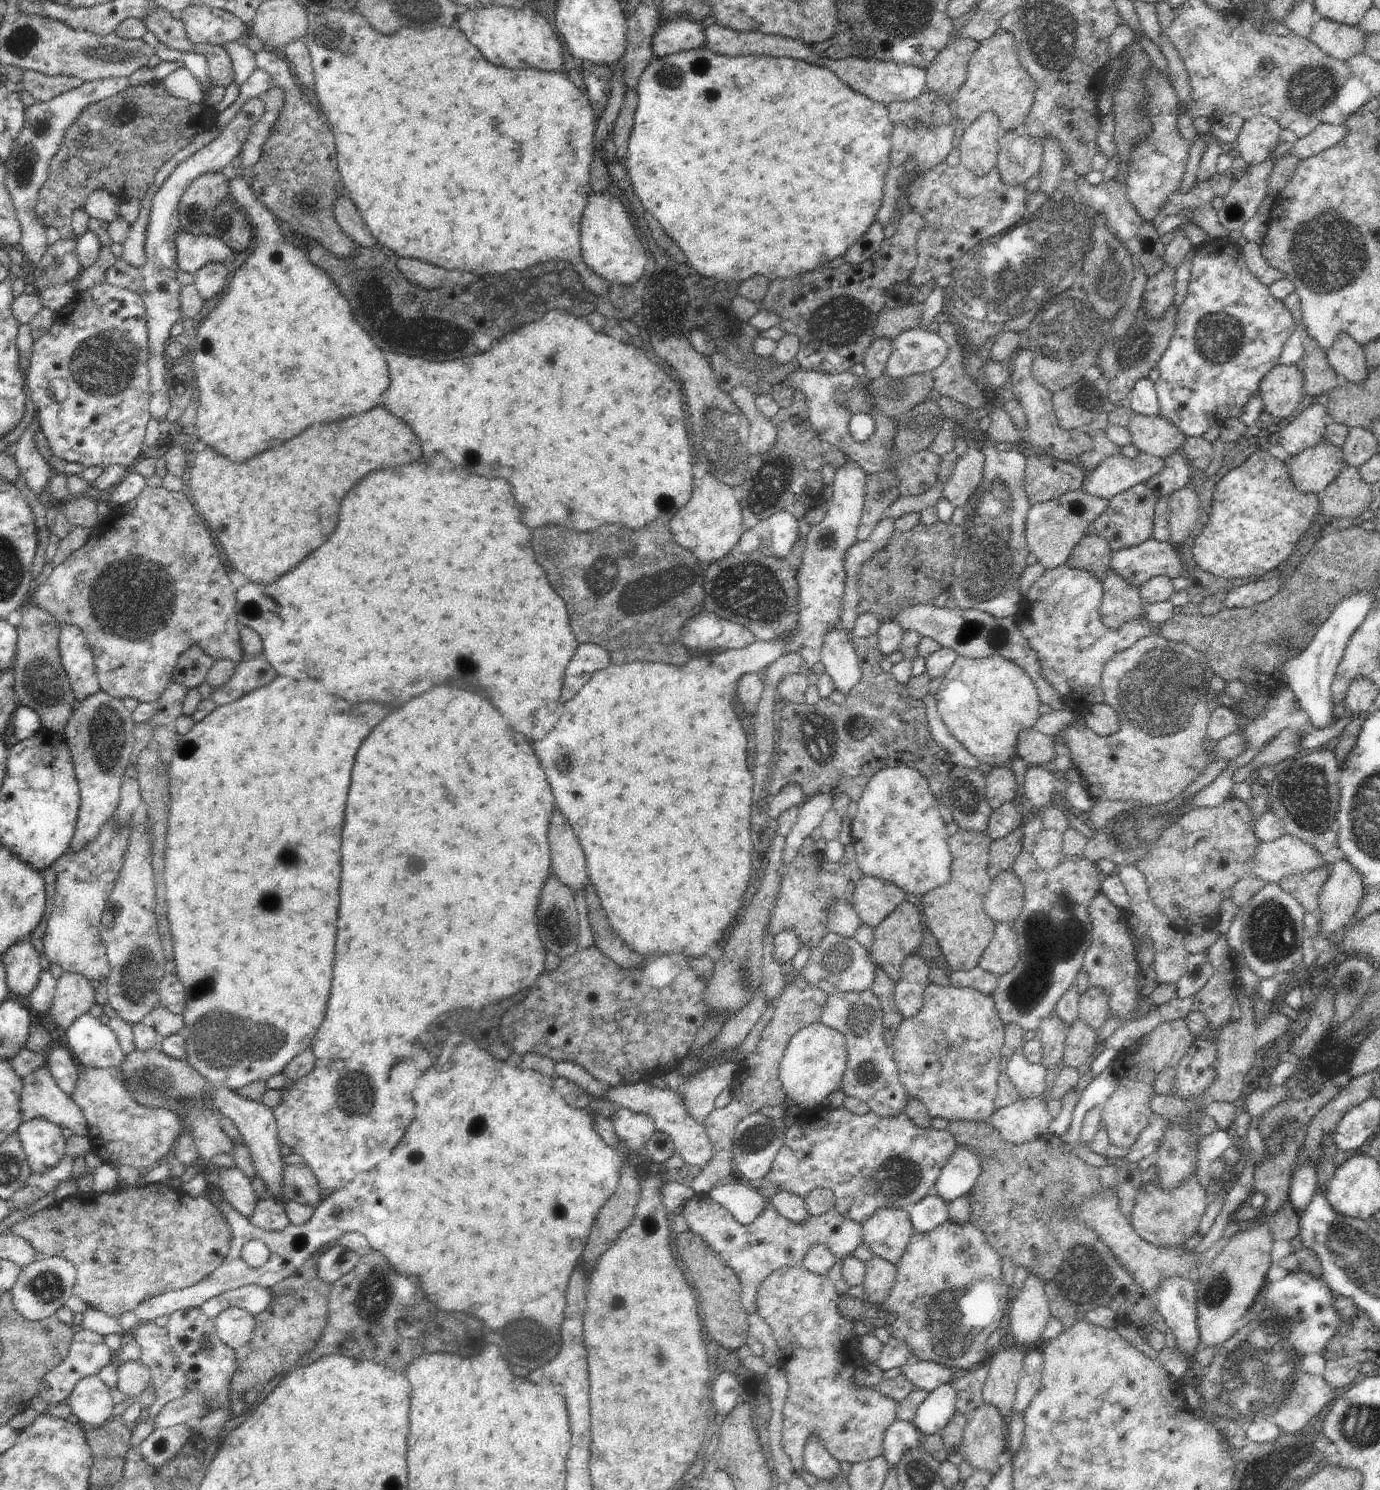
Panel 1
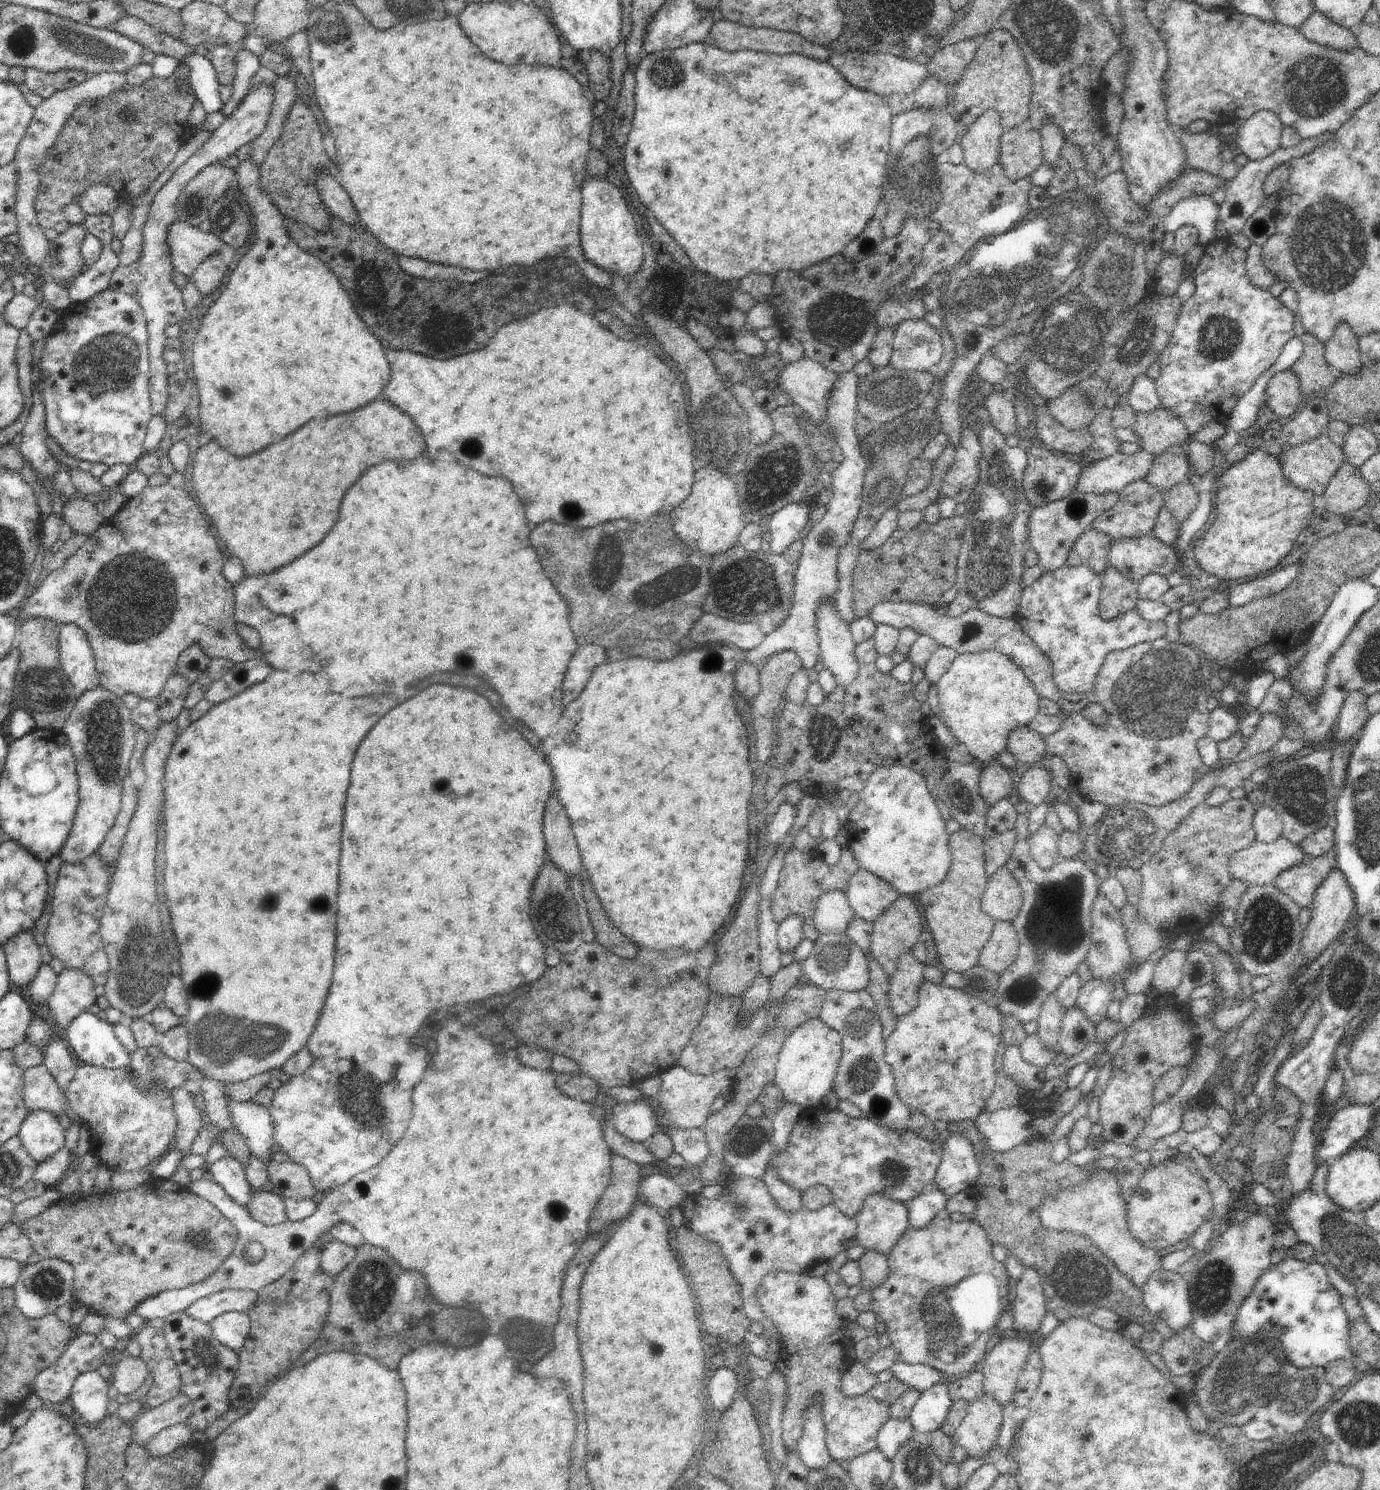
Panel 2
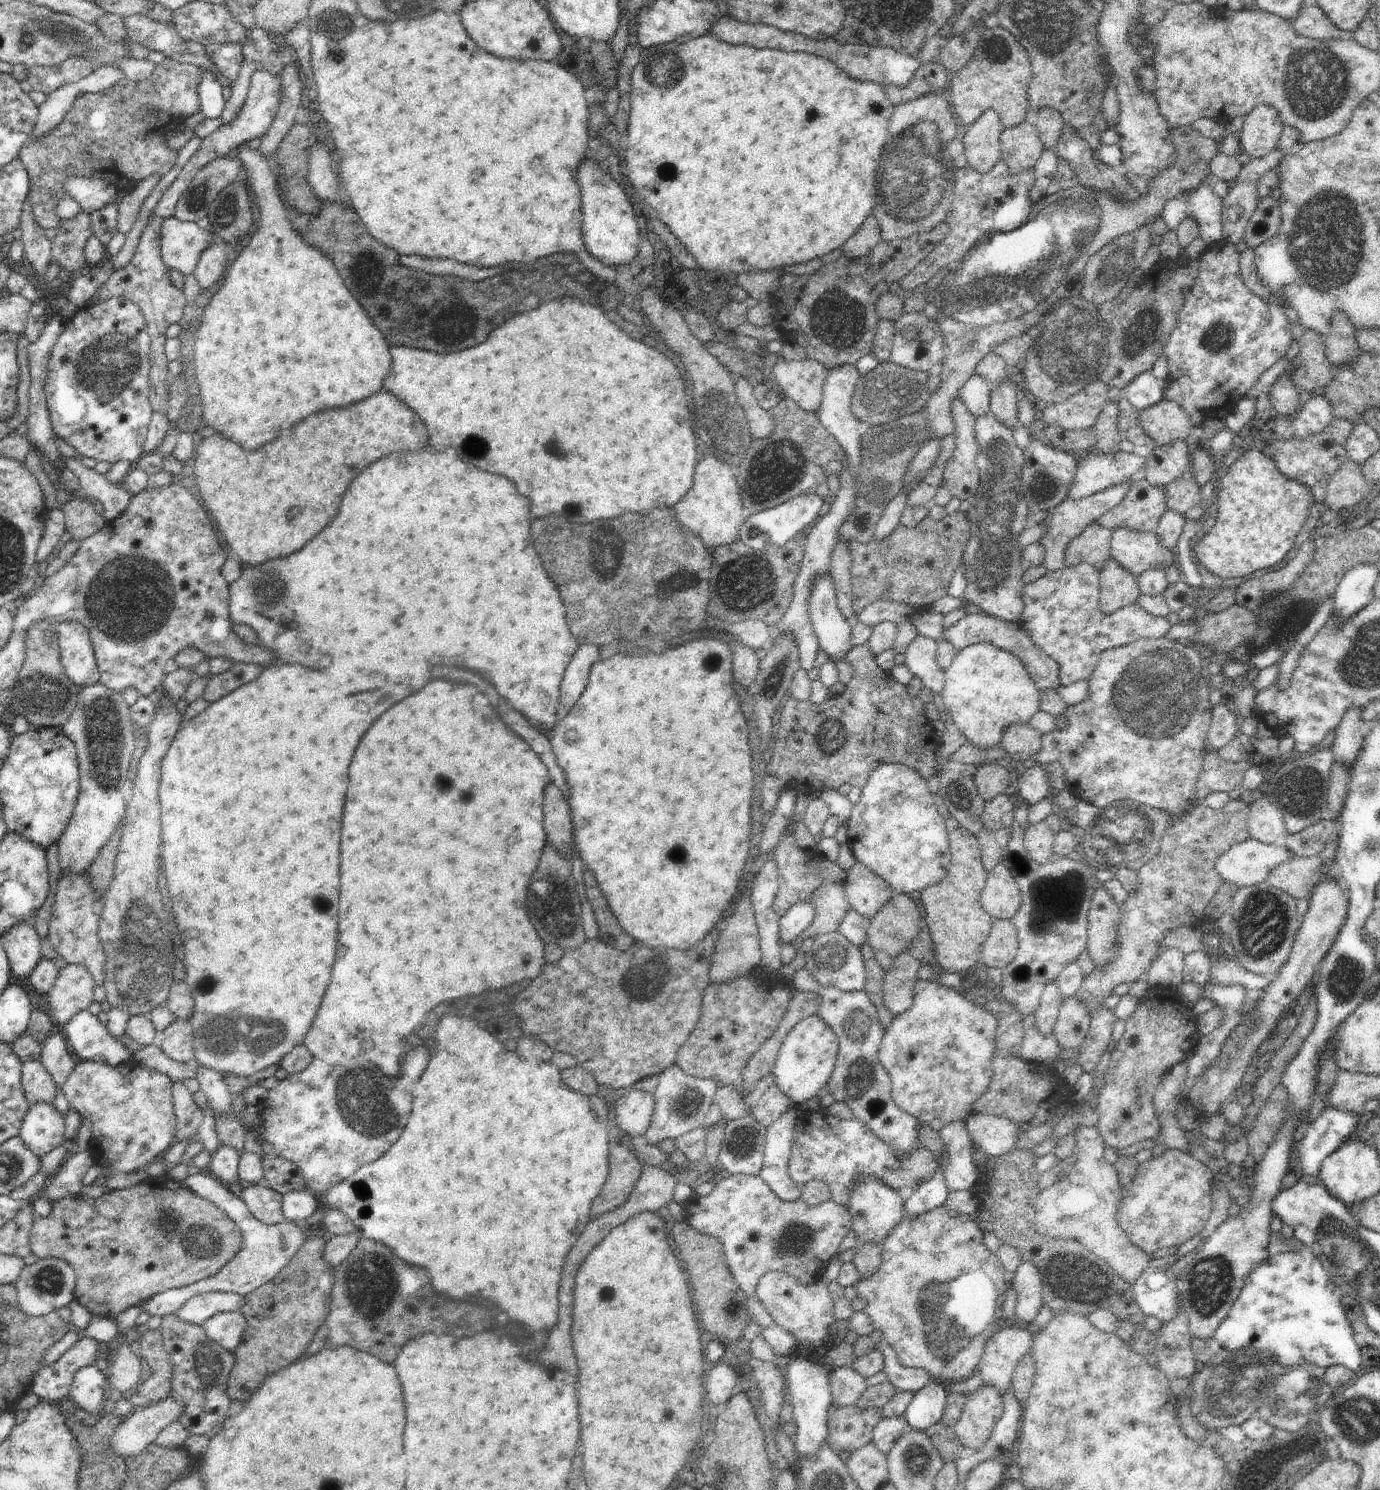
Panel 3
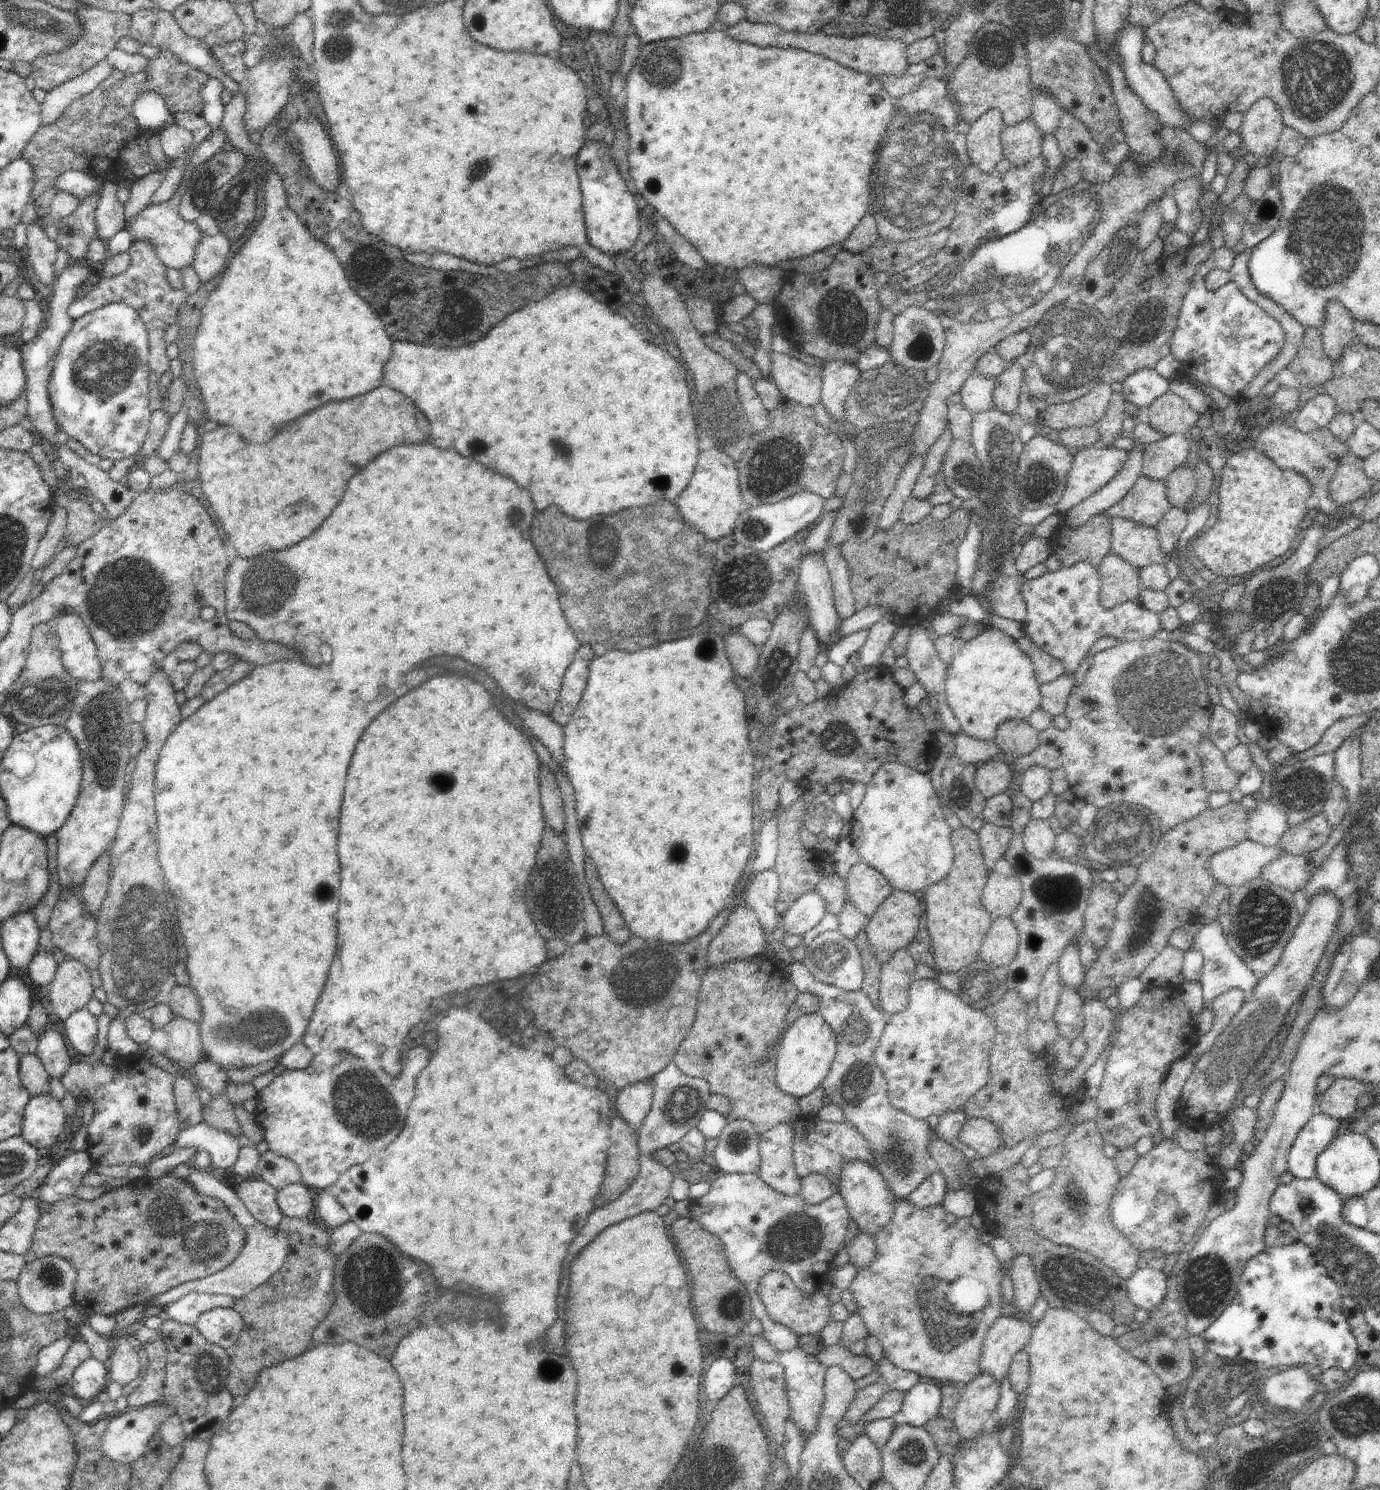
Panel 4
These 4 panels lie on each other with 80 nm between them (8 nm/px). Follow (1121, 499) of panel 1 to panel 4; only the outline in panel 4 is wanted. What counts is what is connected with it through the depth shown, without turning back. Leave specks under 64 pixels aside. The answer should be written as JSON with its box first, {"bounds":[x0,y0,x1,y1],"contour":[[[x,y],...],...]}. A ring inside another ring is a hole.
{"bounds":[1103,475,1171,527],"contour":[[[1142,475],[1132,490],[1103,515],[1112,522],[1116,517],[1134,521],[1145,527],[1155,527],[1171,509],[1165,481],[1153,481]]]}

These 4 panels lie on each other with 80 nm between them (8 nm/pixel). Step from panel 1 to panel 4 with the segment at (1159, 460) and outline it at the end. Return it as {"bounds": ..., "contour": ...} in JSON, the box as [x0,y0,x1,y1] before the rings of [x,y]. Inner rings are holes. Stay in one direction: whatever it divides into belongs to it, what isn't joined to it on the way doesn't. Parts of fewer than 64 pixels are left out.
{"bounds":[1056,446,1128,513],"contour":[[[1092,446],[1075,451],[1065,491],[1056,503],[1058,513],[1080,504],[1104,488],[1124,468],[1128,459],[1128,451],[1113,446],[1103,449]]]}

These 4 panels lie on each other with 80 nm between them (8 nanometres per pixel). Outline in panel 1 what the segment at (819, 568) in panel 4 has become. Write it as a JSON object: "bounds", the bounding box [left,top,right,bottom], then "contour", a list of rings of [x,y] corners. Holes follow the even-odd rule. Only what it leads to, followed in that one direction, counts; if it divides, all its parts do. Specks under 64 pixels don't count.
{"bounds":[821,626,862,696],"contour":[[[842,626],[825,636],[821,662],[825,665],[825,672],[834,681],[835,690],[845,696],[862,678],[860,661],[852,647],[852,637]]]}

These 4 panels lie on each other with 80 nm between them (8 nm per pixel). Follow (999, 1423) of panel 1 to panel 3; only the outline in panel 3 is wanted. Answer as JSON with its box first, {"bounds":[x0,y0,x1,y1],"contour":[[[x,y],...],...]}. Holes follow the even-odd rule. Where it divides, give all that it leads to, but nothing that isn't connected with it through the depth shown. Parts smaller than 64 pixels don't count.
{"bounds":[955,1384,1003,1450],"contour":[[[982,1384],[965,1400],[960,1420],[955,1424],[955,1435],[962,1446],[980,1450],[985,1442],[991,1437],[996,1421],[1001,1417],[1003,1411],[1003,1397],[997,1394],[997,1388],[994,1385]]]}

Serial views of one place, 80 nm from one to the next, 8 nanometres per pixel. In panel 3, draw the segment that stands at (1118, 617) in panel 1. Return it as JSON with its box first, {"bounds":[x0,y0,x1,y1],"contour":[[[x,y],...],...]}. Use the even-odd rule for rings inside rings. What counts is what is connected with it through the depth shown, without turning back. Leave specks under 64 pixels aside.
{"bounds":[1098,558,1140,615],"contour":[[[1110,558],[1101,570],[1099,585],[1101,593],[1098,596],[1100,610],[1105,615],[1133,605],[1140,596],[1139,578],[1124,570],[1119,562]]]}

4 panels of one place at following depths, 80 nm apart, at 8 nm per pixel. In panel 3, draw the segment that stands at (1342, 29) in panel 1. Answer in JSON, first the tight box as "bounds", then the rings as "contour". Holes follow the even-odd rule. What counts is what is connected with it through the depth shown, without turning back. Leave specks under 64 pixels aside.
{"bounds":[1292,1,1353,39],"contour":[[[1310,1],[1303,6],[1298,18],[1292,23],[1294,30],[1309,39],[1352,39],[1353,32],[1340,31],[1330,19],[1322,12],[1322,9]]]}

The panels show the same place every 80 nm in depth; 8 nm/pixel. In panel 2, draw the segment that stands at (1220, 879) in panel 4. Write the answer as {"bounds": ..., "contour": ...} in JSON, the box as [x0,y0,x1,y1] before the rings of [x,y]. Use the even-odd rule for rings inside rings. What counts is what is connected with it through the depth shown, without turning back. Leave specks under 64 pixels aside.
{"bounds":[1228,836,1309,887],"contour":[[[1281,836],[1272,843],[1252,840],[1250,846],[1230,856],[1228,866],[1232,879],[1240,879],[1252,887],[1273,883],[1280,872],[1309,858],[1302,848],[1298,848],[1298,844]]]}

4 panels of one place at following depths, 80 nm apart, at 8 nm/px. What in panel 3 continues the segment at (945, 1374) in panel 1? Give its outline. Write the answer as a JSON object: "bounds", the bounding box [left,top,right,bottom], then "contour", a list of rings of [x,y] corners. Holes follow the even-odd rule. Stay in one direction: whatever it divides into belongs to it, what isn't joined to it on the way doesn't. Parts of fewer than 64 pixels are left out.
{"bounds":[882,1346,937,1391],"contour":[[[890,1346],[882,1352],[885,1356],[883,1371],[887,1374],[888,1380],[900,1391],[917,1391],[924,1385],[937,1381],[926,1369],[905,1367]]]}

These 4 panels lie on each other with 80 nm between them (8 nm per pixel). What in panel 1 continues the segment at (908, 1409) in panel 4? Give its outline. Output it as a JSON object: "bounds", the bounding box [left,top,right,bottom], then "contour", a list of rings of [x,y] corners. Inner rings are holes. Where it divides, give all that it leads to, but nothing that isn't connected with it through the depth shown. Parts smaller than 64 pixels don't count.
{"bounds":[913,1383,956,1436],"contour":[[[952,1383],[942,1384],[924,1398],[914,1416],[913,1424],[922,1436],[942,1433],[955,1414],[956,1392]]]}

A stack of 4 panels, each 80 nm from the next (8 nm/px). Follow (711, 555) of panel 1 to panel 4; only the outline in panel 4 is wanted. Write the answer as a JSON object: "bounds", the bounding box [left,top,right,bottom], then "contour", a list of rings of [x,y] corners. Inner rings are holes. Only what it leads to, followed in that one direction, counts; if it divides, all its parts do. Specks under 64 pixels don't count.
{"bounds":[675,448,745,546],"contour":[[[718,448],[700,452],[691,481],[675,504],[681,519],[701,532],[707,540],[717,541],[718,546],[728,544],[736,521],[745,509],[734,460],[728,454],[722,454]]]}

